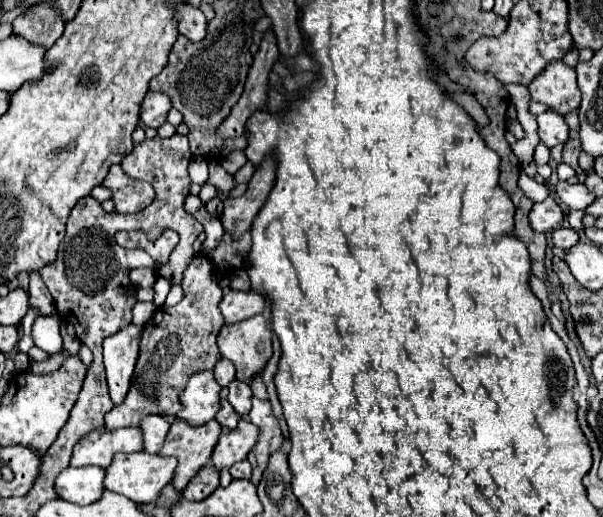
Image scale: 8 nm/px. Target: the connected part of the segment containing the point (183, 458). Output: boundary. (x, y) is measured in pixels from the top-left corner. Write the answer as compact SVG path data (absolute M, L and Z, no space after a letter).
M180 418L172 422L160 454L178 458L178 468L172 480L176 490L184 490L196 472L210 464L210 450L214 450L214 444L218 444L220 432L222 426L218 426L216 420L202 426L190 426L188 422L180 422Z

